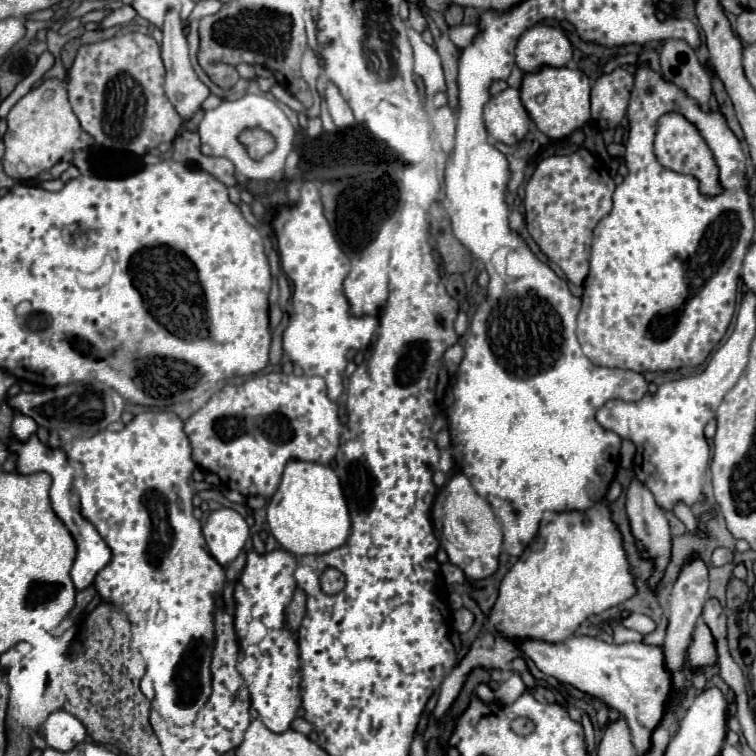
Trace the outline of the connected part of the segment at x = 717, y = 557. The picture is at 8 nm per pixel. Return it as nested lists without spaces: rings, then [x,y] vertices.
[[[718,548],[718,550],[714,550],[714,554],[712,554],[712,564],[714,564],[714,566],[728,564],[733,562],[733,556],[734,552],[732,552],[732,550],[728,550],[728,548]]]

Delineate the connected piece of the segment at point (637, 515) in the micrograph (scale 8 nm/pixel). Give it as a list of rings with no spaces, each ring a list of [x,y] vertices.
[[[634,478],[634,480],[630,482],[630,486],[628,486],[626,492],[628,492],[628,494],[626,494],[626,498],[628,498],[628,508],[626,508],[626,512],[628,512],[628,516],[630,516],[632,534],[634,534],[634,538],[638,540],[638,546],[640,546],[642,554],[644,554],[646,558],[654,558],[654,560],[656,560],[656,572],[654,572],[654,576],[652,576],[650,582],[648,582],[648,584],[654,588],[654,586],[660,582],[660,578],[662,578],[662,574],[664,574],[664,570],[666,570],[666,566],[668,566],[670,546],[672,546],[670,526],[668,526],[668,520],[666,520],[662,508],[656,504],[652,492],[650,492],[640,480]]]

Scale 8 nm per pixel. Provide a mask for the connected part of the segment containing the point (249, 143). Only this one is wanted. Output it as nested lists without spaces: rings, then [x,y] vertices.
[[[254,128],[254,130],[244,130],[244,132],[238,136],[238,140],[246,146],[250,158],[254,158],[254,160],[264,158],[264,156],[270,154],[270,150],[274,150],[274,146],[276,146],[274,136],[272,136],[270,132],[266,132],[266,130],[258,130],[258,128]]]

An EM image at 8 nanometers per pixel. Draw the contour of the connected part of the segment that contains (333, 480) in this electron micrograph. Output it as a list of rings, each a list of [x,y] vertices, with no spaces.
[[[288,462],[282,482],[268,504],[268,524],[280,546],[296,556],[326,554],[350,536],[350,512],[340,480],[330,466],[314,462]]]

